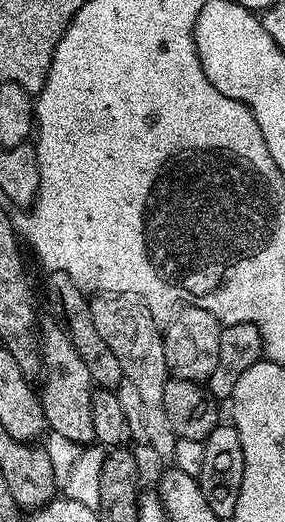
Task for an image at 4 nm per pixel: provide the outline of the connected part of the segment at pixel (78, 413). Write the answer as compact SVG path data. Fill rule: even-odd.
M42 320L39 325L43 382L45 381L45 386L40 386L39 396L45 412L45 423L50 430L54 429L59 436L66 437L69 441L89 443L94 440L91 399L95 392L95 382L68 333L54 321Z

